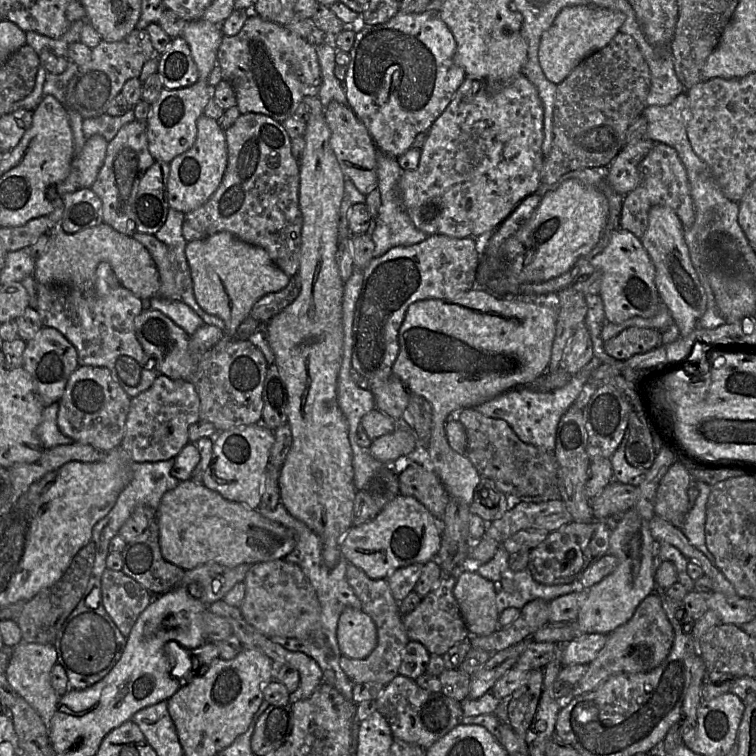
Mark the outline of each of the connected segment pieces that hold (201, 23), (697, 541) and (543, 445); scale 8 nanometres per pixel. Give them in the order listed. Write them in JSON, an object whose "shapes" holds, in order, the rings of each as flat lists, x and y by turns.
{"shapes":[[[202,19,187,22,181,36,189,45,198,69,198,80,208,81,209,74,217,64,217,52,223,36,220,25]],[[694,481,693,485,698,489,698,496,687,511,684,520,679,527,689,540,690,544,701,551,709,561,714,564,712,554,705,544,705,516,706,502,711,490,711,486,702,481]],[[573,376,564,386,539,392,514,388,476,407,483,415,506,421,519,439,542,450,553,451,559,421,572,406,590,376]]]}

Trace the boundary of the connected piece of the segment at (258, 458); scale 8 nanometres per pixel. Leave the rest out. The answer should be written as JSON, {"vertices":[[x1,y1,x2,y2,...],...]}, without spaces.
{"vertices":[[261,424,239,426,231,430,218,432,214,437,211,463,204,473,202,485,219,493,224,499,245,505,251,510,258,510,262,503,266,470,270,462,270,452,275,443,273,432]]}

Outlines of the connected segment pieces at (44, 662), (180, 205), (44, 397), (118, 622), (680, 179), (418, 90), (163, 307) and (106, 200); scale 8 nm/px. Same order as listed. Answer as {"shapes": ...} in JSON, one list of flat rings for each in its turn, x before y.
{"shapes":[[[21,641,11,650,10,656,10,662,5,672,7,681,9,685,13,688,13,690,23,699,25,699,36,710,36,712,39,714,42,721,44,722,45,726,47,727,49,736,50,722,55,713,56,706,59,700,58,695,51,685,51,671,57,663,56,650,53,644,30,644]],[[201,115,197,119,197,136,194,144,170,162,167,198,170,208,187,214,205,204,221,183,227,166,225,130,218,120]],[[42,327,33,339,26,342,23,368,30,374,36,393,45,407,59,402,70,376,78,367,75,347,54,328]],[[105,569,101,579,105,611,121,634,128,638,142,612,154,596,122,571]],[[654,143,639,164,639,181,634,190,623,197,619,228,642,238,648,226,648,214,655,205,665,205,674,210,684,229,693,225,695,206,690,195,686,170,674,148,664,143]],[[399,12,394,15,389,21,377,25,346,25,352,26,356,32,355,40,351,50,349,51,349,64,347,65,346,77,343,81,345,88,346,98,349,107,353,110,357,118,367,128,376,150,379,149,388,156,398,158,399,155,404,154,409,148,412,147,415,137,419,133,429,131,434,121,443,113,449,105,456,90,467,77,465,71,455,64,453,57,456,50,456,41,448,26,440,19,435,12,412,13,406,14]],[[156,296,150,300,150,304,148,304,147,301,142,302,143,302,143,311,153,310,161,312,169,319,171,319,178,327,183,329,189,336,194,334,198,328,205,325,203,320,189,306,187,306,182,301,170,301,163,299,159,296]],[[134,120,123,125,108,142,103,165,91,190,102,201,103,222,121,234,133,236,136,232,134,203,141,179,155,159,148,149,147,124]]]}

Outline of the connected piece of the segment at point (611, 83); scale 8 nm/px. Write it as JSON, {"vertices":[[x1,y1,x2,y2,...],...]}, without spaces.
{"vertices":[[619,31,608,45,584,59,557,85,553,106,553,141,549,153,543,159,540,182,554,184,574,170,609,167,624,146,628,128,642,115,649,89,650,71,647,62,633,37]]}

